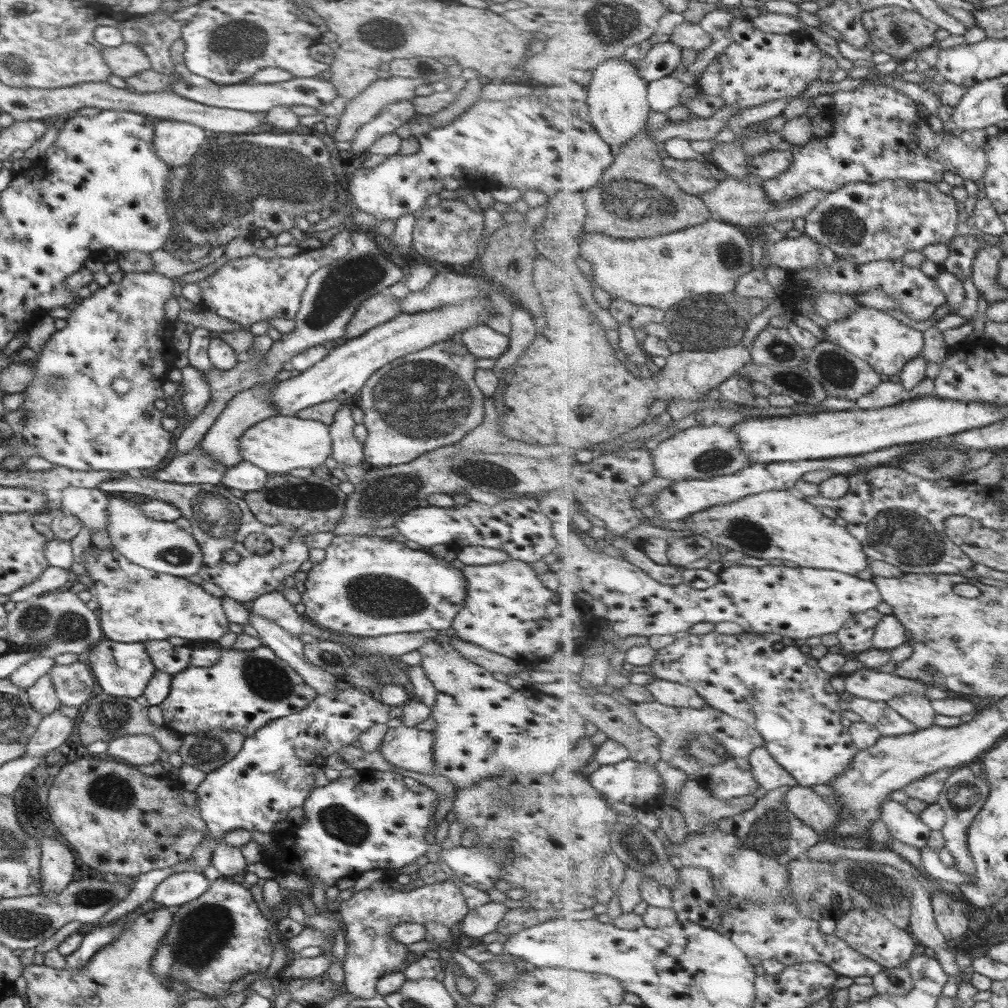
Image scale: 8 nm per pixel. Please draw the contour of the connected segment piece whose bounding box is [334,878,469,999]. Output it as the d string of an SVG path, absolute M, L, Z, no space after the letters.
M447 878L409 892L395 890L390 885L375 880L367 888L340 901L334 912L344 931L342 969L345 992L357 996L357 999L366 999L376 995L377 981L383 975L401 972L399 966L407 958L406 945L394 939L390 933L392 926L402 922L416 922L421 925L437 922L450 927L454 922L462 922L469 909L460 890Z

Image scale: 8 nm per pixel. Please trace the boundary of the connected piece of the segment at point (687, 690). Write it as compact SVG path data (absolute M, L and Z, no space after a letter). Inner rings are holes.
M655 678L647 688L653 693L655 701L669 706L702 709L708 705L694 688L680 682Z

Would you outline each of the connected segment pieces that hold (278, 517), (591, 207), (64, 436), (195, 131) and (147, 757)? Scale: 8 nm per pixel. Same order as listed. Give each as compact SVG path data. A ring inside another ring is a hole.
M285 473L269 475L258 491L244 492L242 499L257 522L269 526L278 524L303 538L316 532L332 532L343 516L346 497L328 479L315 474L300 478Z
M639 133L615 153L616 161L606 170L600 184L584 191L588 213L584 230L613 238L653 238L679 232L712 220L712 210L699 196L683 192L671 178L655 140Z
M131 272L124 273L123 278L117 284L109 283L93 292L88 298L83 298L75 308L70 309L69 316L65 318L65 328L55 330L49 340L41 346L32 363L32 377L27 383L27 388L23 390L23 402L19 409L23 409L24 419L20 422L17 430L22 438L31 445L36 446L36 453L41 458L60 467L69 468L87 472L89 470L108 470L109 472L137 473L142 468L153 468L159 464L171 442L171 434L161 427L161 418L163 416L172 416L175 414L175 404L170 398L165 398L161 390L161 385L171 378L174 372L174 361L177 358L177 352L172 347L172 333L174 324L163 318L163 306L165 302L172 298L173 284L169 278L157 272ZM115 378L125 378L130 383L130 388L125 394L116 394L111 387L111 382Z
M153 120L154 149L171 168L184 165L209 135L200 126L176 120Z
M125 735L107 742L104 757L137 767L155 763L159 752L161 748L151 736Z

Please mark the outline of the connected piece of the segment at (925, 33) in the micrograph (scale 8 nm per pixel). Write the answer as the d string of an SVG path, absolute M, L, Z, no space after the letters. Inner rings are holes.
M895 5L869 10L864 14L864 25L872 36L867 47L873 52L886 52L897 61L910 59L923 48L935 46L937 43L935 32L940 28L938 24L925 18L920 12Z

